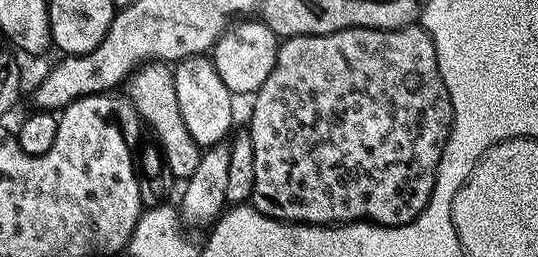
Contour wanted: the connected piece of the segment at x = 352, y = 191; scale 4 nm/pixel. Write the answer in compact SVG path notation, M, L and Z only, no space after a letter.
M408 26L405 28L346 28L340 32L325 34L324 36L293 36L284 39L279 46L277 62L273 66L273 70L269 70L269 78L265 78L265 82L259 88L259 91L254 93L254 100L255 109L251 112L251 125L249 125L251 141L253 142L253 194L249 203L251 207L256 208L261 214L265 214L274 220L284 220L287 224L334 226L337 224L350 224L352 222L370 222L372 224L384 224L392 228L398 224L413 222L413 218L417 218L425 210L425 206L433 194L437 166L441 162L441 154L445 150L445 142L451 133L451 121L454 120L455 115L453 114L451 99L449 98L449 90L445 86L445 82L441 78L441 70L437 66L437 50L433 46L433 38L422 26Z

